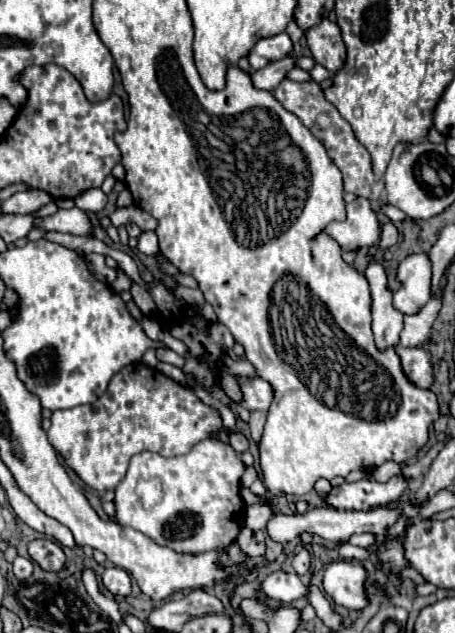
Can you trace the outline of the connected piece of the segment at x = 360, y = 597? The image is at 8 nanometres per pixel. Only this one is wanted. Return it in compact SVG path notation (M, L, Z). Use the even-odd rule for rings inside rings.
M338 560L329 564L324 571L324 590L336 605L347 609L363 609L367 597L363 591L365 569L355 561Z

